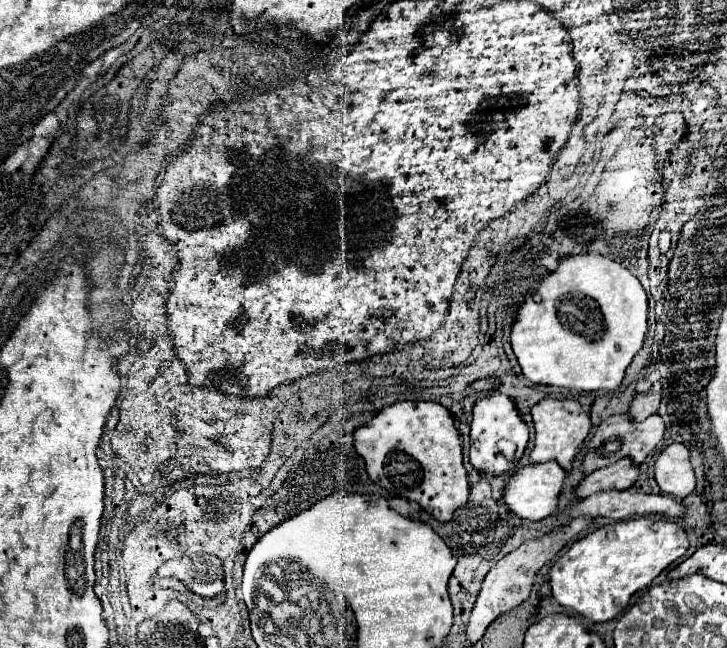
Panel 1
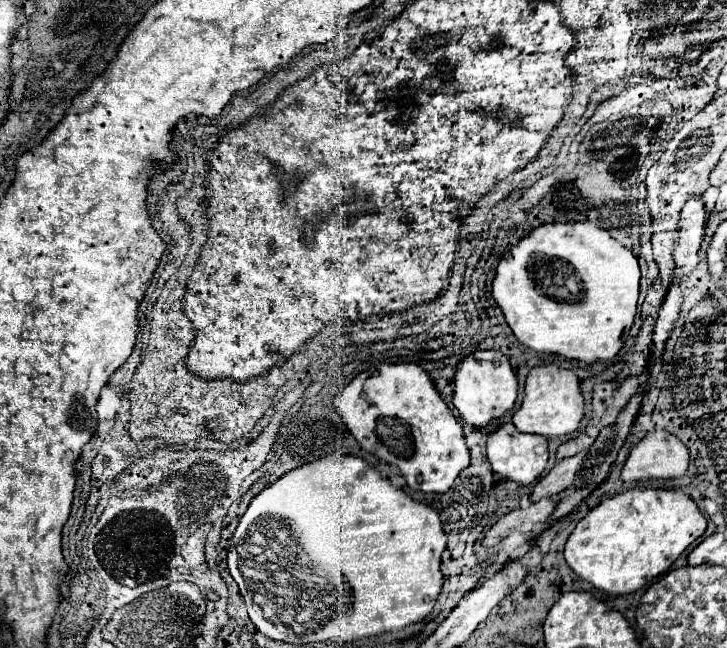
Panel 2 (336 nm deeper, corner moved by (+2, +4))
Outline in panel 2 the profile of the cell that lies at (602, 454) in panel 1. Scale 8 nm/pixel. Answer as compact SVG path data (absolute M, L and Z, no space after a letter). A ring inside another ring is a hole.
M579 453L575 457L569 457L569 459L563 459L561 463L557 463L533 489L531 493L531 501L539 501L543 497L551 497L551 495L557 495L561 493L565 487L571 485L571 479L575 479L575 471L577 467L583 463L583 455L587 453Z

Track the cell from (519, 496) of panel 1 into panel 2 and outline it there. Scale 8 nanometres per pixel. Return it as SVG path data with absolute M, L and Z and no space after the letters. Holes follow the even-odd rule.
M513 423L499 425L487 437L489 463L491 463L493 471L503 479L511 479L511 481L517 481L517 483L523 483L523 485L533 483L543 473L543 469L547 465L547 455L549 455L549 451L547 451L547 439L545 437L519 433Z

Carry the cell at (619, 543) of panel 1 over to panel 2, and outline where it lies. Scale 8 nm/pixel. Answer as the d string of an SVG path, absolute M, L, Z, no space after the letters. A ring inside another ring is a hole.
M635 487L603 499L577 523L565 545L565 559L579 577L597 589L611 595L633 593L663 575L705 529L707 519L687 493Z

